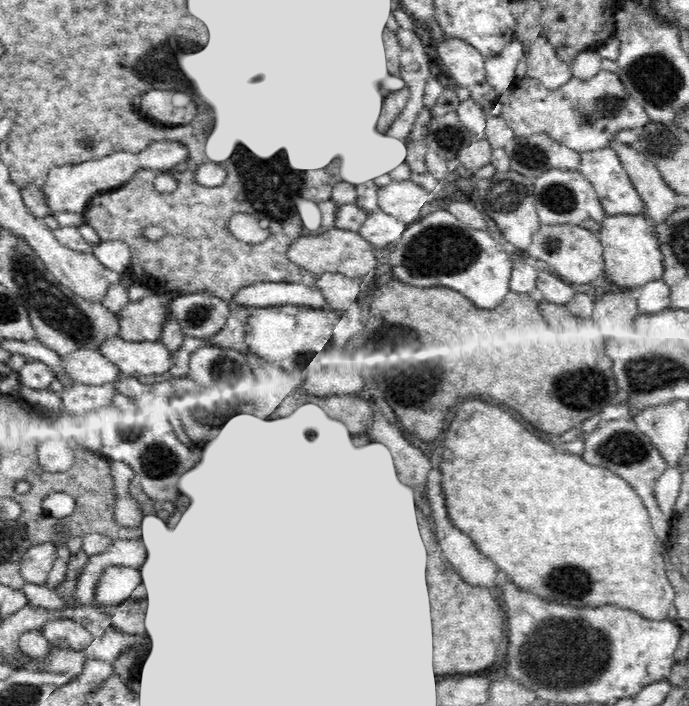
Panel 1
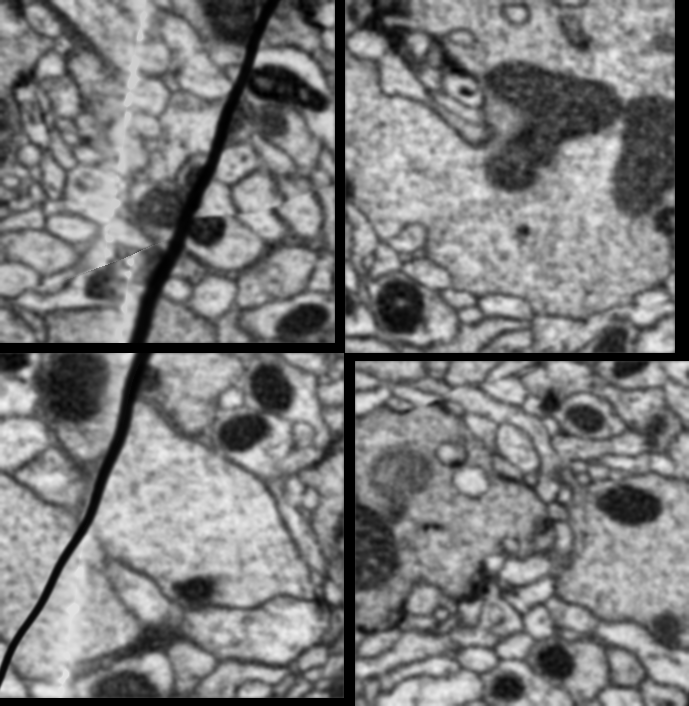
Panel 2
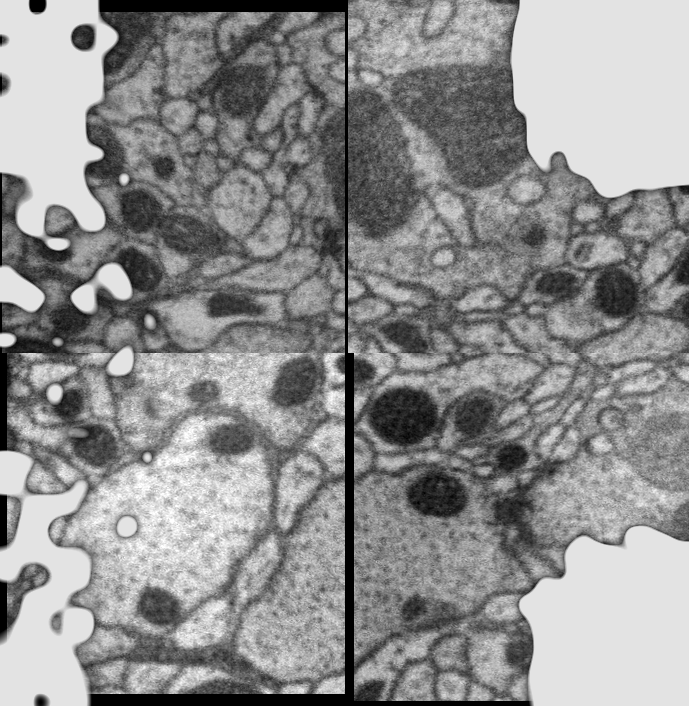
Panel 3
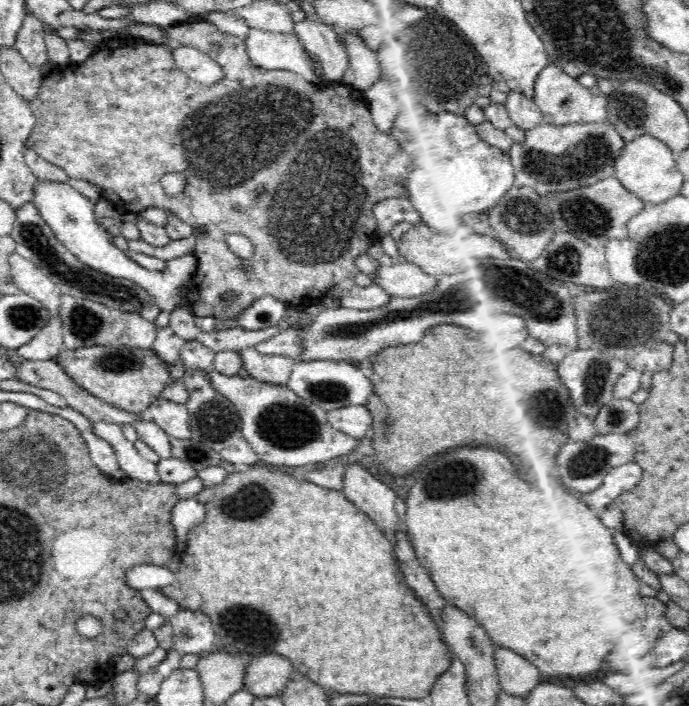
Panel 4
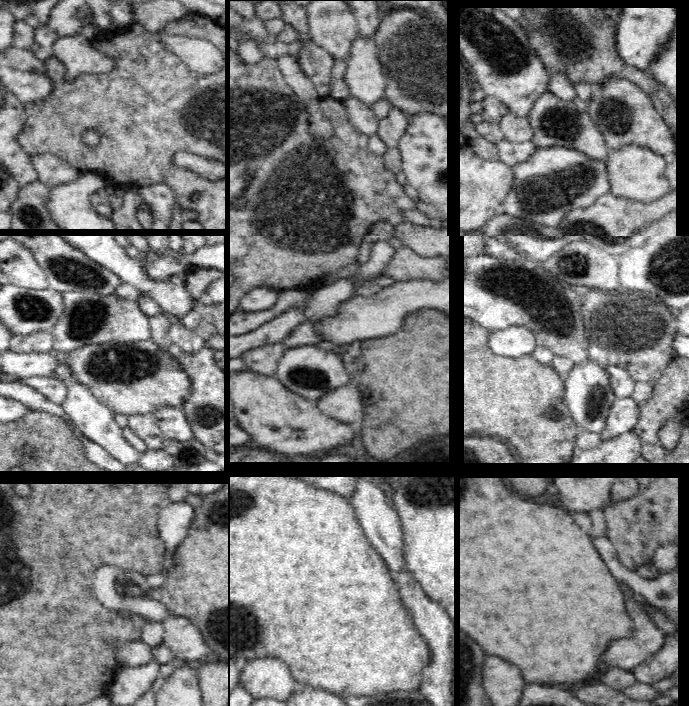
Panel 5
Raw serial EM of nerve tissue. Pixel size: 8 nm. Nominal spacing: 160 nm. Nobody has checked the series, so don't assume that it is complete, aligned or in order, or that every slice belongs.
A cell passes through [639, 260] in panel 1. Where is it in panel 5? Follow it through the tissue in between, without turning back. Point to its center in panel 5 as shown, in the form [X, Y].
[635, 173]

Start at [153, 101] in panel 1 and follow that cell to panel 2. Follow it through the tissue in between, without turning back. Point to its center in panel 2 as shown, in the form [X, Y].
[457, 85]

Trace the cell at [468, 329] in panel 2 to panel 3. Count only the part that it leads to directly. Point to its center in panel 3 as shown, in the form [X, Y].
[531, 333]

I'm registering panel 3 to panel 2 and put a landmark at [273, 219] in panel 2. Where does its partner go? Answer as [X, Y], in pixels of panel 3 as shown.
[80, 247]

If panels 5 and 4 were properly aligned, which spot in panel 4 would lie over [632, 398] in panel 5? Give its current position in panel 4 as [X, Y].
[625, 398]

